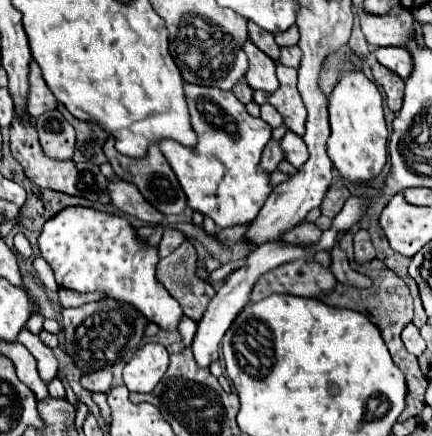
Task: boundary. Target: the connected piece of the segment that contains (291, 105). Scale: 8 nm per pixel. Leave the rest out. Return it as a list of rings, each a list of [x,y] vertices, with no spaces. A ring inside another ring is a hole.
[[[278,65],[276,71],[278,71],[280,87],[274,93],[256,91],[254,101],[258,105],[264,105],[264,103],[274,105],[280,111],[280,115],[284,117],[284,125],[302,137],[304,135],[304,123],[306,123],[306,107],[304,107],[302,97],[296,89],[298,73],[296,73],[296,69],[284,67],[284,65]]]

